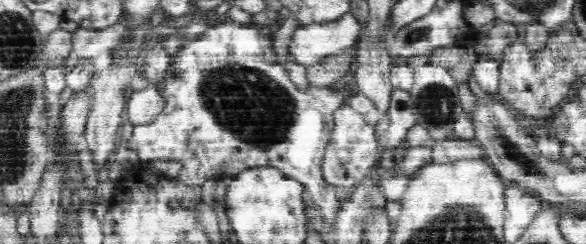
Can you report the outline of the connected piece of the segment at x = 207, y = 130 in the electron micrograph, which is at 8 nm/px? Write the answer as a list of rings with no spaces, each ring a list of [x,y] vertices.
[[[227,19],[224,22],[215,23],[212,27],[208,28],[209,29],[201,37],[194,40],[186,40],[185,47],[171,58],[164,79],[160,79],[160,82],[164,83],[164,88],[162,92],[160,92],[162,98],[164,98],[164,109],[156,116],[154,121],[144,125],[134,126],[133,134],[129,139],[129,148],[134,149],[139,155],[140,161],[144,163],[161,159],[172,159],[182,162],[183,167],[180,173],[178,173],[178,181],[194,182],[200,186],[213,176],[216,177],[216,180],[230,180],[231,176],[235,176],[237,173],[248,168],[264,166],[278,168],[282,173],[285,173],[287,177],[299,180],[305,186],[305,191],[308,196],[310,196],[310,199],[321,209],[325,220],[327,222],[332,221],[332,218],[335,217],[336,210],[339,208],[339,199],[337,198],[339,192],[337,187],[329,185],[325,181],[322,175],[321,165],[323,157],[325,156],[326,146],[330,141],[334,127],[334,116],[336,115],[337,109],[346,101],[346,97],[350,95],[350,88],[348,88],[348,86],[342,87],[342,85],[340,85],[340,87],[338,87],[338,85],[328,84],[316,86],[314,83],[311,83],[306,91],[300,91],[300,89],[290,81],[288,70],[276,61],[275,48],[272,47],[272,36],[268,34],[267,31],[260,31],[260,26],[255,23],[243,24],[242,22]]]

